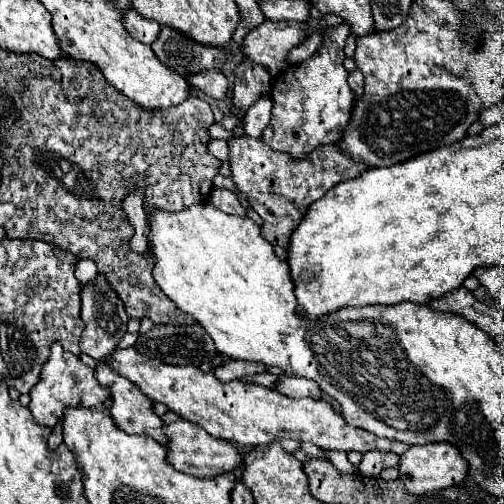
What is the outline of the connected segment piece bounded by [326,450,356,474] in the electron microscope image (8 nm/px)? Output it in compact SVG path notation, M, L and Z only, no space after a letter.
M332 450L332 452L326 452L326 456L330 458L330 462L334 462L334 466L338 468L338 470L342 470L342 472L356 472L356 466L352 466L350 462L348 462L348 458L346 458L346 452L336 452L336 450Z

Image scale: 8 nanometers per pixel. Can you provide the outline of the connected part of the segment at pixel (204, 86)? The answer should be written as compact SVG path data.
M202 70L198 74L192 74L186 78L192 86L196 86L198 90L202 90L204 94L216 98L216 100L222 100L226 96L226 88L228 88L228 82L226 78L222 76L220 70Z

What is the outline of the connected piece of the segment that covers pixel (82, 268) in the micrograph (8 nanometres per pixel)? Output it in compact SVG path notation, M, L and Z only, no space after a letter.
M79 259L76 265L75 276L80 284L84 285L93 282L97 274L98 268L93 261L88 259Z

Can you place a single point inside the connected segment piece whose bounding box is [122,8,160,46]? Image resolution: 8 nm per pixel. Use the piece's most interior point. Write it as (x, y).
(137, 27)

